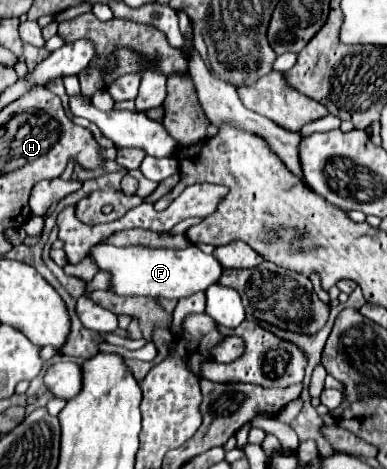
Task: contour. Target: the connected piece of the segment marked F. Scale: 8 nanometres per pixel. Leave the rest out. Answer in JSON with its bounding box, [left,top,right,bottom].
[90,245,224,299]

